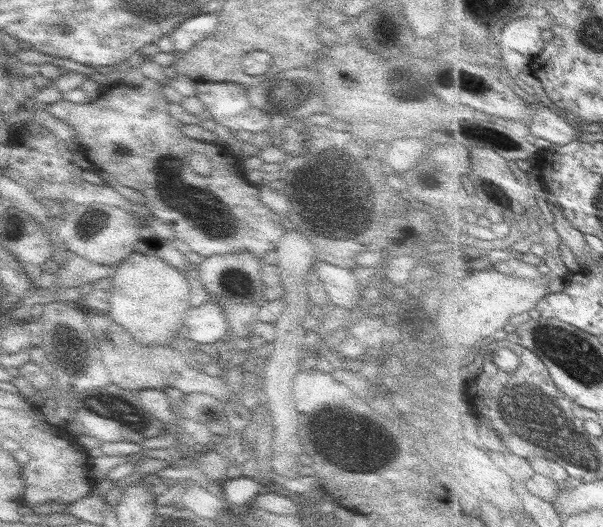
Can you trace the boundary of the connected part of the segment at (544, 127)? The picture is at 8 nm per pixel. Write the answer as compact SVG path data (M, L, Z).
M540 107L538 115L531 124L532 135L559 146L580 139L583 132L575 123L567 120L564 116L560 116L558 112L548 109L548 107Z

